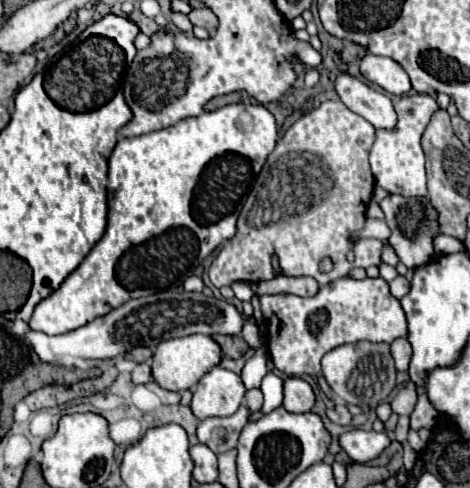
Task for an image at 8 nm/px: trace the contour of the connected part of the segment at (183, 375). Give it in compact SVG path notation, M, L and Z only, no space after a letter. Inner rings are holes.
M192 334L184 338L172 338L158 344L154 356L152 356L152 378L158 386L174 392L182 392L192 388L208 370L212 370L220 362L222 350L218 344L204 334Z

